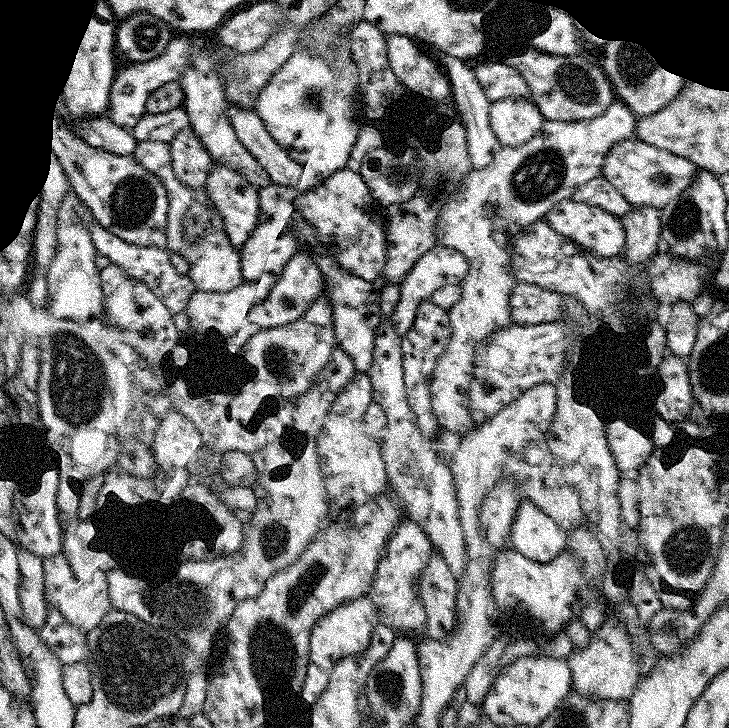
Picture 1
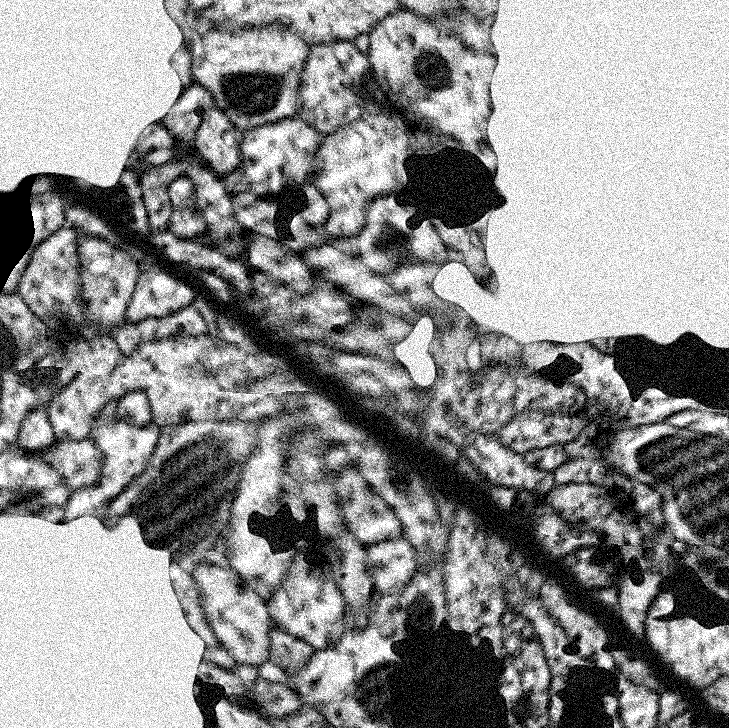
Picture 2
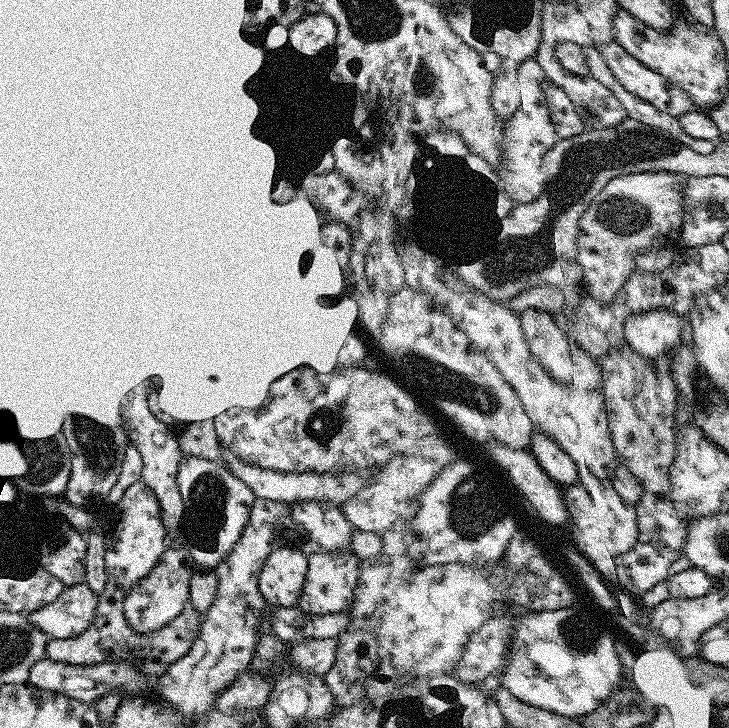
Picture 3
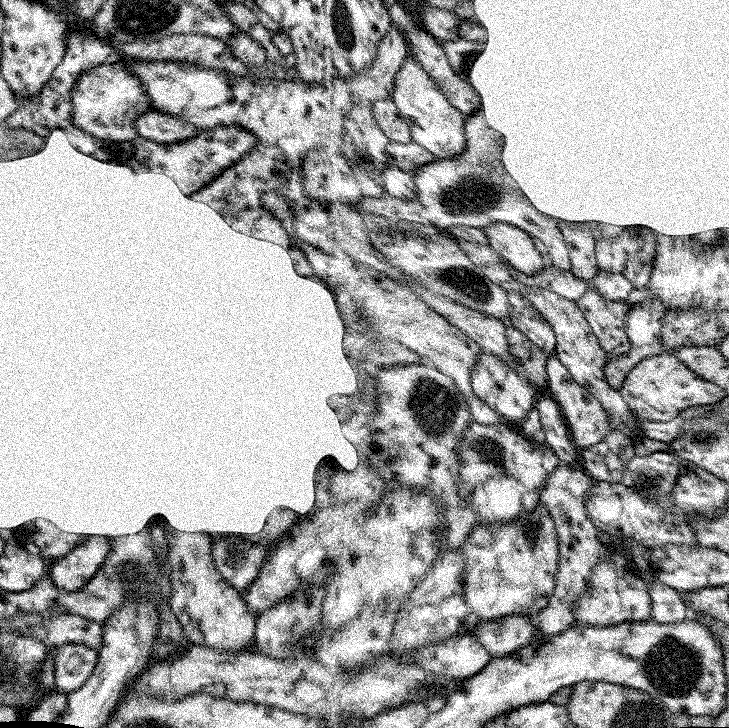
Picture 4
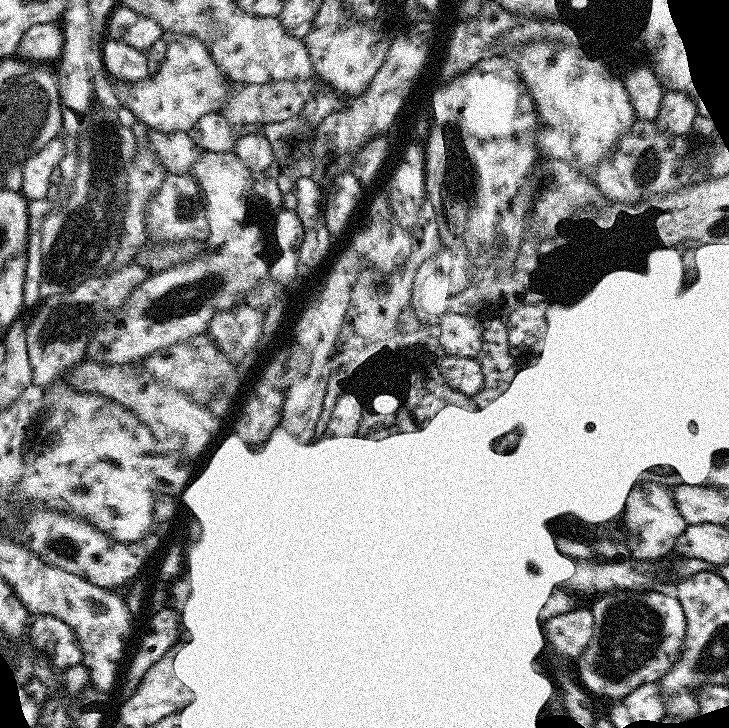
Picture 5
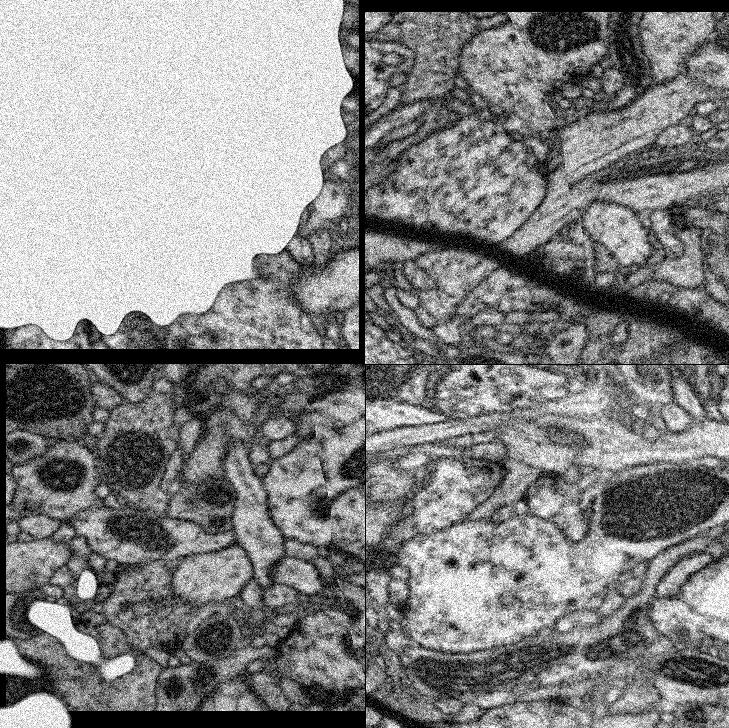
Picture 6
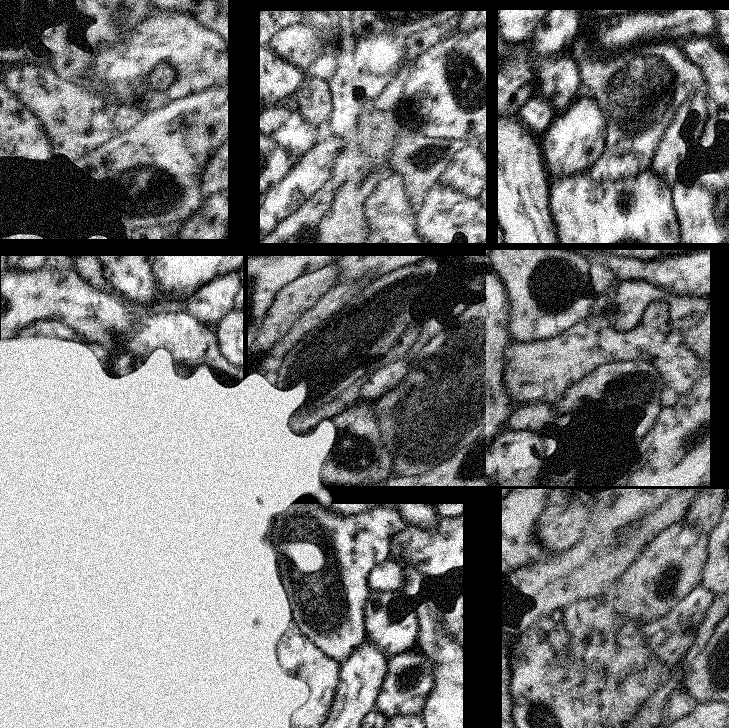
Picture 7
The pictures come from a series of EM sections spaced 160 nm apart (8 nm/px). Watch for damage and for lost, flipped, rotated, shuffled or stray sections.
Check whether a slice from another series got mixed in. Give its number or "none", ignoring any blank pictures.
6

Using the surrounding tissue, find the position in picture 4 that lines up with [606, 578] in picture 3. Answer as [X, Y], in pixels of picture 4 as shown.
[585, 440]

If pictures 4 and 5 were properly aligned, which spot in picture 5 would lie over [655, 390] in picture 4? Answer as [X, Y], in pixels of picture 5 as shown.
[345, 44]

